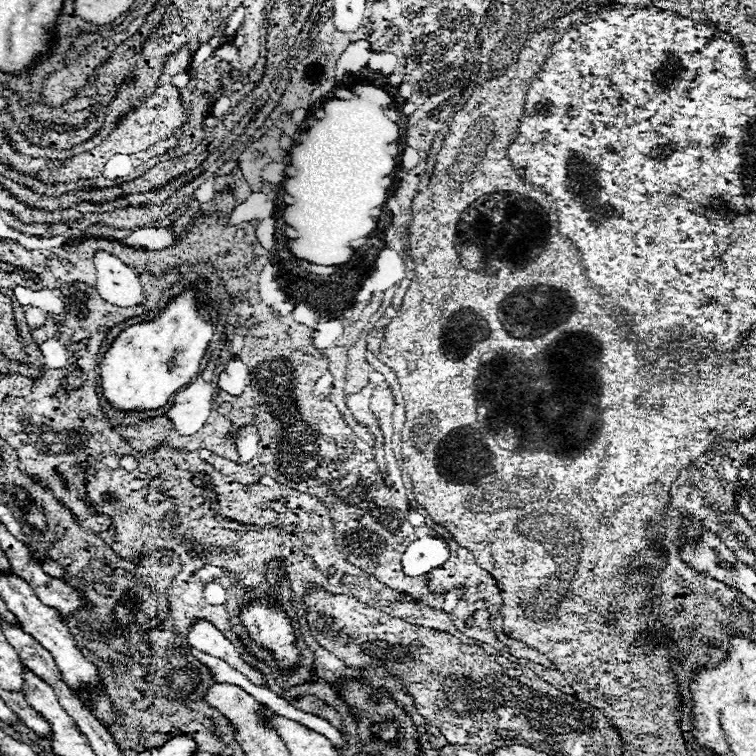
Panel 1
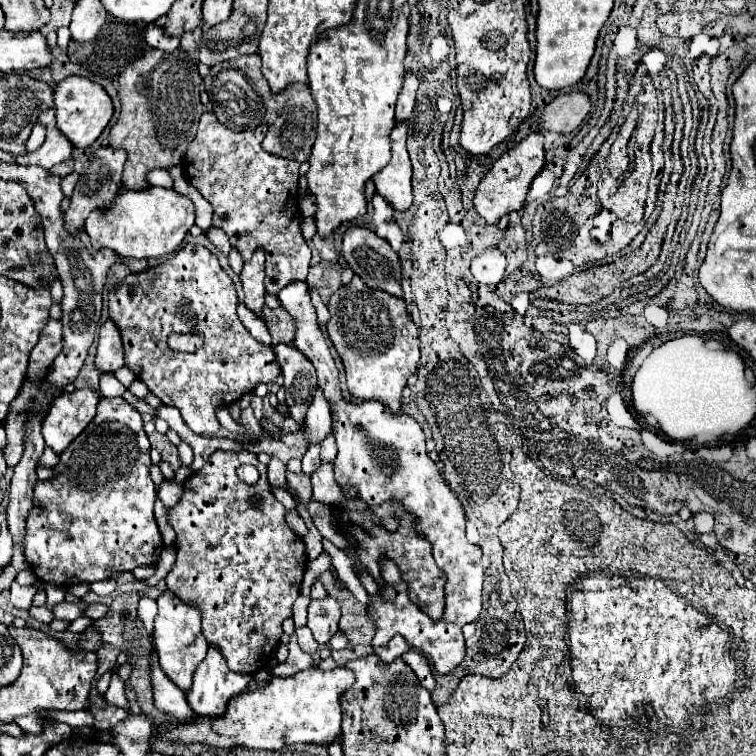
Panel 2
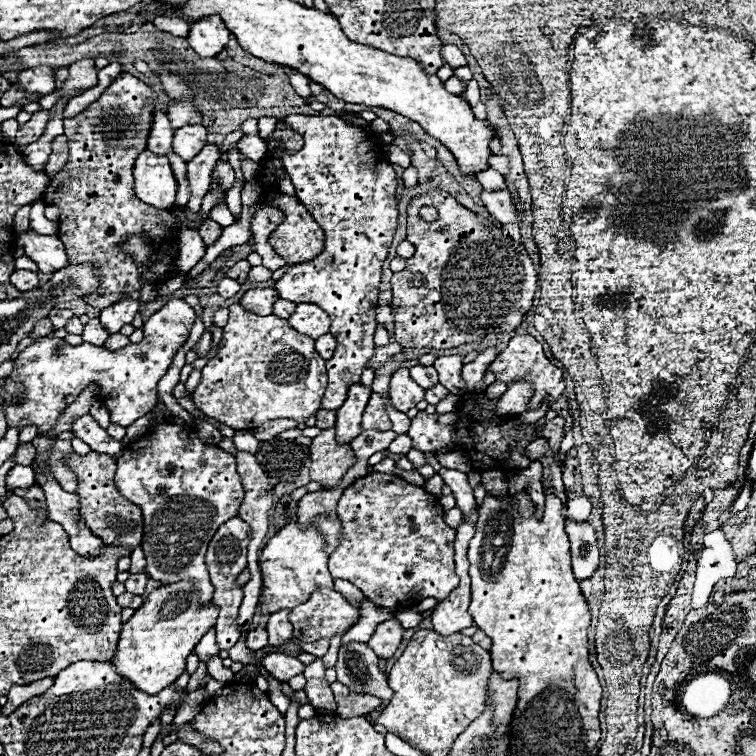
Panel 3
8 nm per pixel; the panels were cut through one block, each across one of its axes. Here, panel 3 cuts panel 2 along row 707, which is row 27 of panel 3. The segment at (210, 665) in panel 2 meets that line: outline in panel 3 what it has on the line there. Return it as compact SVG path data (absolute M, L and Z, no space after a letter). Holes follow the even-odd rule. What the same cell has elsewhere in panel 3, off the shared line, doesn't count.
M206 16L192 22L186 40L198 56L212 58L228 44L230 36L232 32L224 26L220 16Z

